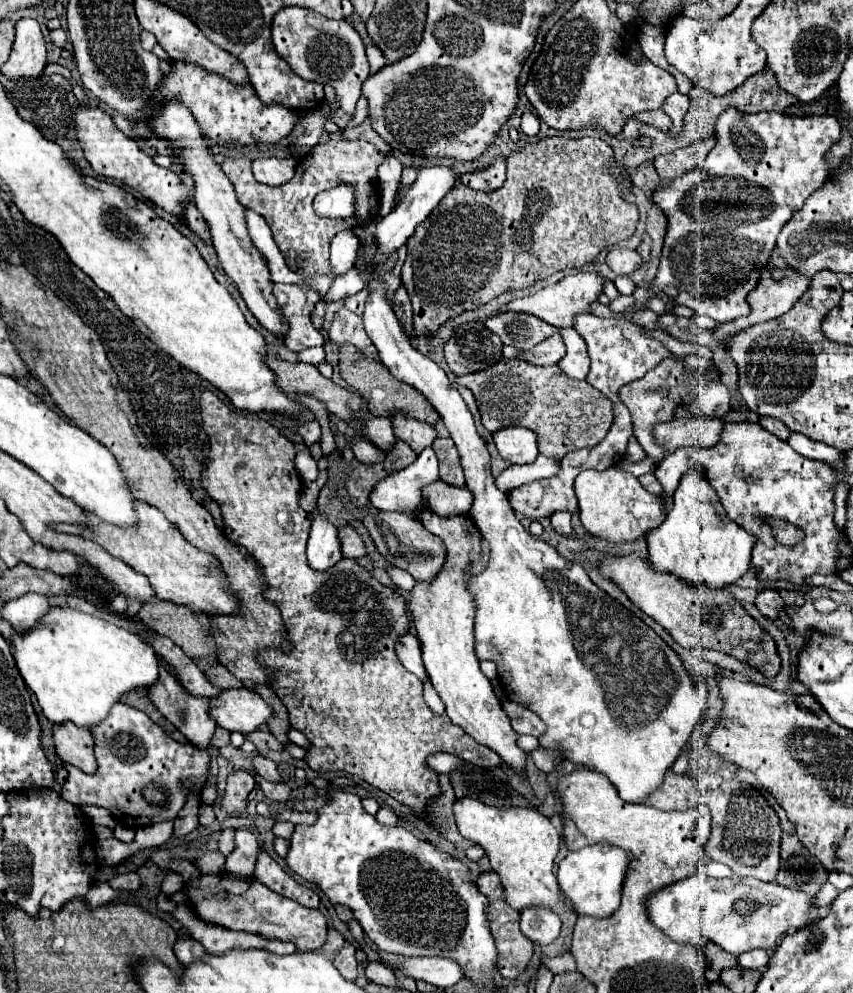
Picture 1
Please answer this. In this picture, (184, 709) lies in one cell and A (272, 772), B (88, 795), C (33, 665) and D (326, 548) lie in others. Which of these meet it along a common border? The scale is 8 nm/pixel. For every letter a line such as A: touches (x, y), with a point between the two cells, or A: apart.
A: apart
B: touches (197, 748)
C: touches (158, 677)
D: apart

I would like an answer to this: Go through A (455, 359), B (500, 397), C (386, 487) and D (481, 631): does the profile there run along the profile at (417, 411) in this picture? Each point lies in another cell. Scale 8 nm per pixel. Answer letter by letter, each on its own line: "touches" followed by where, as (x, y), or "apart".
A: apart
B: apart
C: apart
D: touches (411, 387)

